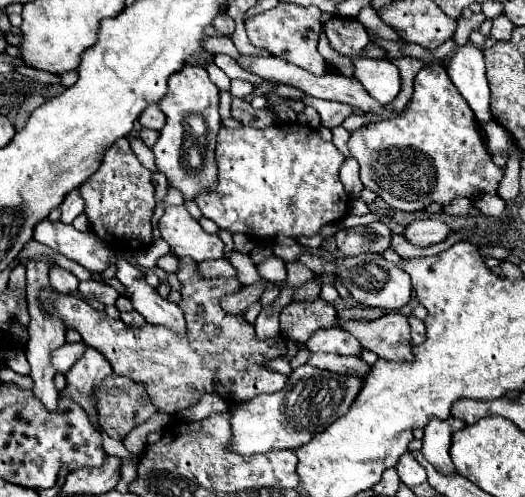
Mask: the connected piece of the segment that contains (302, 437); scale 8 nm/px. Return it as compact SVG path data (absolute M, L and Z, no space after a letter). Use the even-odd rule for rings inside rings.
M308 364L300 366L298 370L294 370L286 382L286 386L280 392L274 394L258 394L252 400L244 402L242 406L232 406L230 414L232 414L232 432L234 432L234 440L232 440L232 450L240 452L240 454L258 454L258 452L270 452L270 450L278 450L278 448L298 448L304 446L306 442L312 440L314 434L320 434L322 430L326 430L326 422L336 422L340 416L344 416L348 412L348 408L354 404L354 400L358 398L358 392L362 390L364 380L356 374L330 374L326 370L318 370L312 368Z

